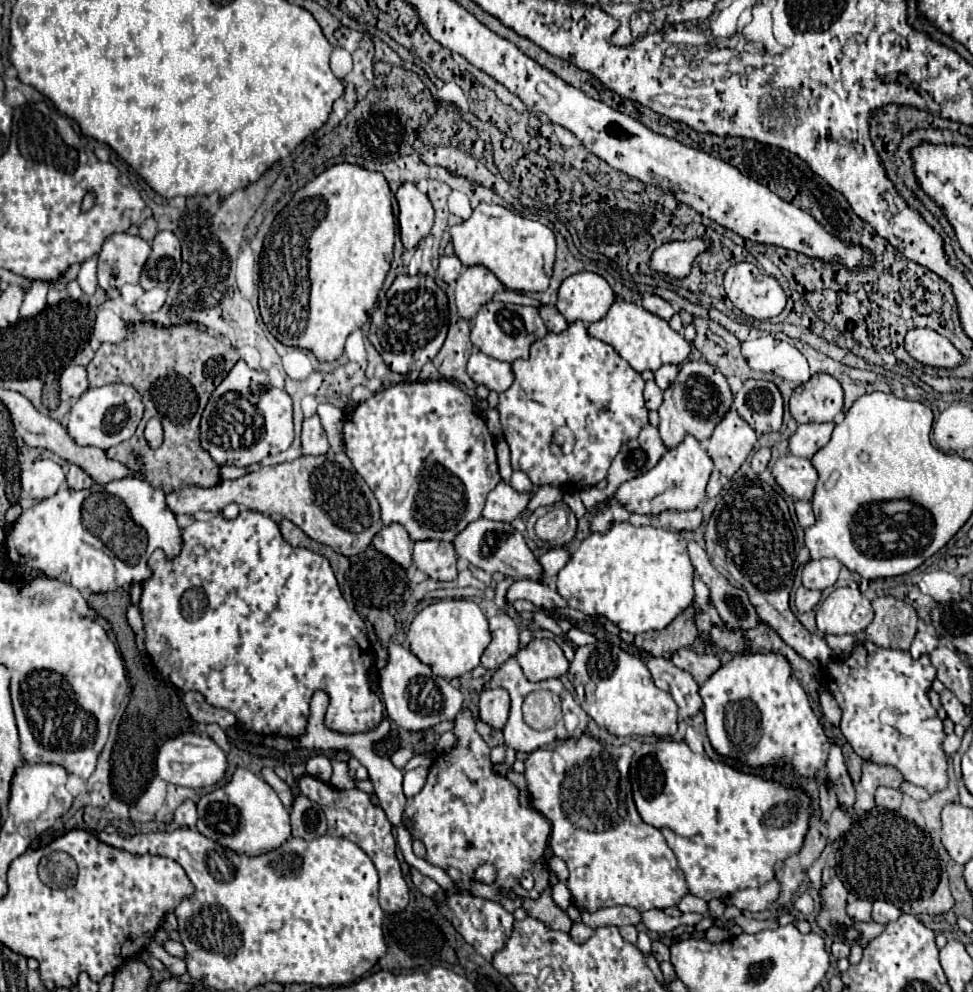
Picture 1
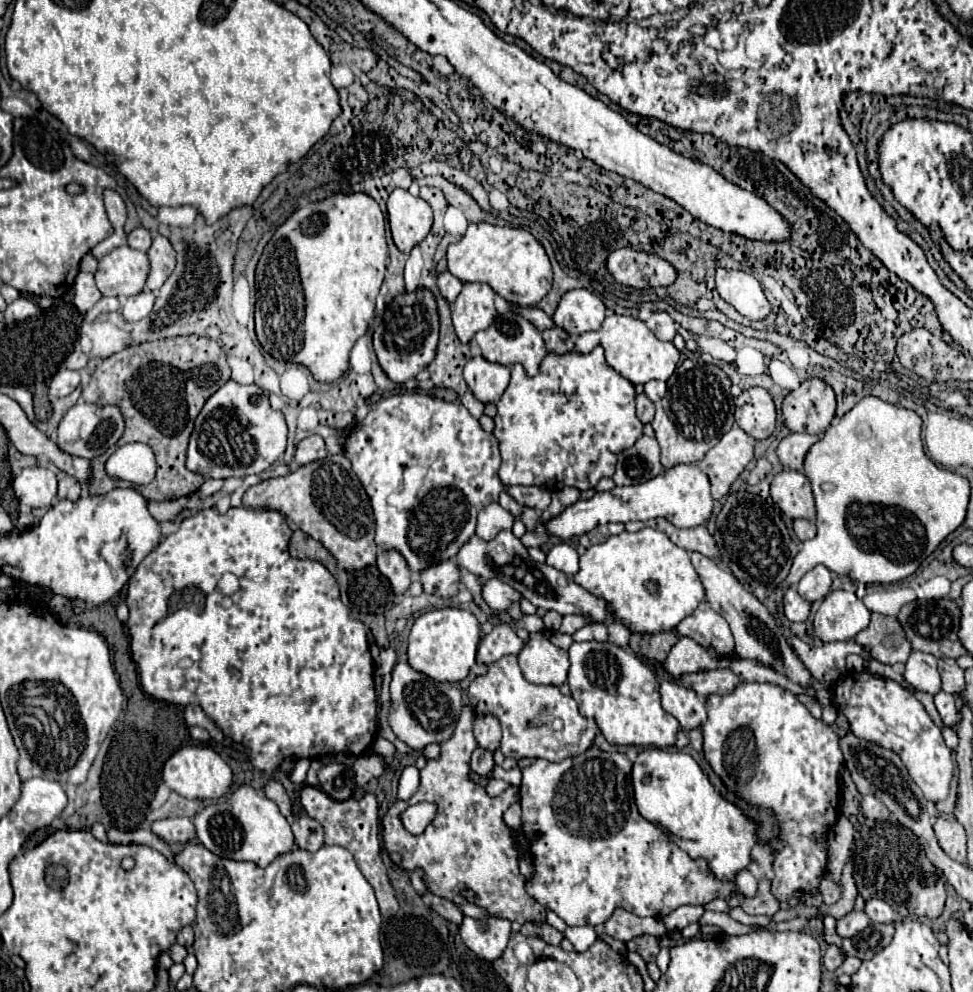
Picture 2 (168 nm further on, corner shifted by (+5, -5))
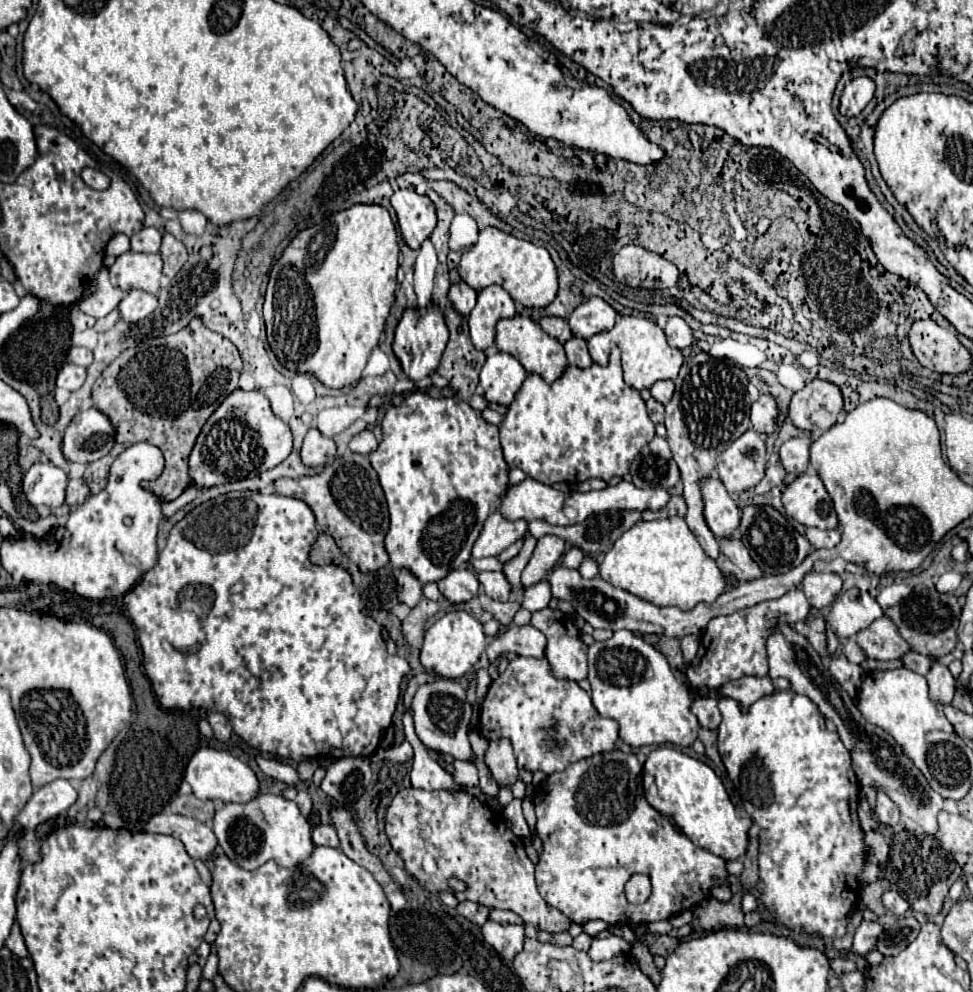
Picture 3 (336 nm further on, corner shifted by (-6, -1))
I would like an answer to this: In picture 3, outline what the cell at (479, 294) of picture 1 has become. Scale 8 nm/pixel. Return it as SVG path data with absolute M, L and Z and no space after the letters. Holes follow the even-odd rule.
M488 286L478 292L478 302L468 318L470 336L476 350L486 350L494 344L494 326L502 318L514 318L516 304L502 286Z

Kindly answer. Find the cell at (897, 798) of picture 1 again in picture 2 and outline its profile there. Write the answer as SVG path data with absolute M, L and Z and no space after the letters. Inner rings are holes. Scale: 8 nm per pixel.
M867 794L861 802L861 808L865 812L865 816L873 818L873 820L887 820L889 818L889 810L887 806L883 806L883 802L879 802L873 794Z

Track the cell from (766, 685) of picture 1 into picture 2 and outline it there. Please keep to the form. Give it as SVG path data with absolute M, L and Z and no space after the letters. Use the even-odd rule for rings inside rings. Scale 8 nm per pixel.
M739 682L739 686L735 686L735 690L729 692L729 694L711 694L711 696L707 696L705 708L707 708L707 722L703 724L703 752L705 752L705 758L711 764L713 772L719 774L721 780L725 782L725 786L731 788L739 798L747 800L753 806L773 808L779 814L781 836L785 840L785 846L777 852L777 858L773 860L773 870L775 870L775 878L773 878L773 884L771 884L773 894L781 902L787 902L793 892L807 892L807 890L817 888L819 886L819 876L823 874L823 868L825 868L825 862L827 862L827 850L825 850L825 844L815 844L811 840L811 836L815 836L815 834L827 834L835 826L835 820L837 820L837 804L839 804L839 770L843 766L843 752L841 752L839 738L837 738L835 730L831 726L823 724L821 720L815 720L811 716L811 712L807 710L807 706L795 694L783 690L777 684L767 684L767 682L763 682L763 684L761 682L757 682L757 684L753 684L753 682Z

